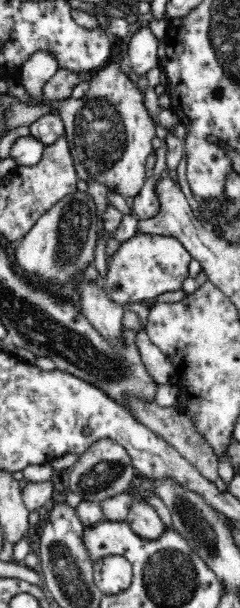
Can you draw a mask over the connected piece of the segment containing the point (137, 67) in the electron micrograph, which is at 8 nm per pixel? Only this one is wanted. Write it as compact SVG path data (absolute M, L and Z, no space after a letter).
M141 27L132 35L126 49L129 70L133 78L146 75L158 62L158 34Z

